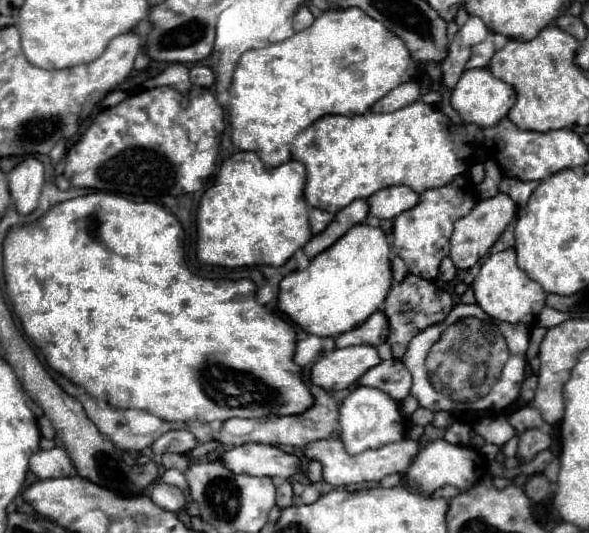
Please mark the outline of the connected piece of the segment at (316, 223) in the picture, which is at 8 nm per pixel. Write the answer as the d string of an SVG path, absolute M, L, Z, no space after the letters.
M312 208L310 210L310 228L312 228L312 234L320 234L322 230L326 230L326 226L334 220L334 214L326 212L326 210L318 210L318 208Z

